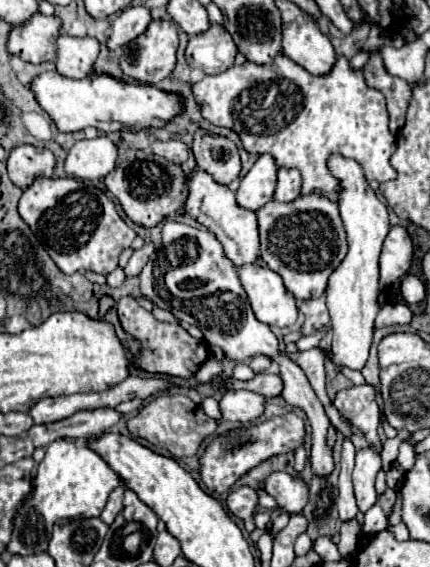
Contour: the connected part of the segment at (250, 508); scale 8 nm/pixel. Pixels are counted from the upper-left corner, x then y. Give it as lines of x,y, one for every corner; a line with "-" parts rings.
249,486
235,488
227,498
227,508
245,522
247,532
255,530
255,524
253,524
255,506
257,506
257,492
253,488
249,488

